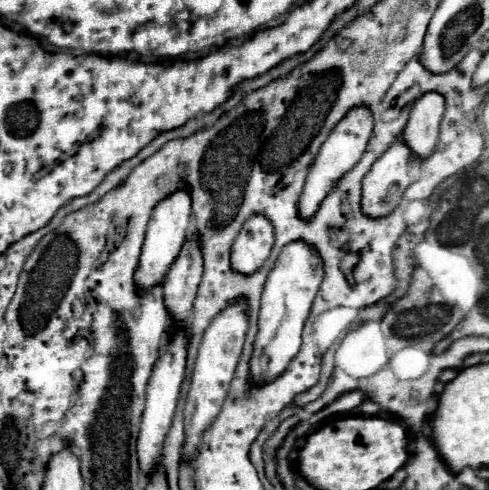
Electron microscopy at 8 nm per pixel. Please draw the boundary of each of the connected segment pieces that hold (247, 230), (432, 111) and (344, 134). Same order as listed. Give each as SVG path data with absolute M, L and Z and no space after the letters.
M249 217L231 247L231 269L253 275L263 267L273 247L273 227L265 217Z
M427 93L413 103L407 127L403 129L403 143L413 157L427 159L435 151L443 109L445 99L439 93Z
M357 107L357 109L351 109L341 121L339 125L333 129L333 133L327 137L327 141L321 145L313 165L309 167L309 175L305 179L305 187L303 187L303 193L301 193L301 199L297 203L297 215L301 219L311 219L321 201L335 189L337 181L355 167L355 163L361 159L365 147L367 147L367 141L371 137L371 131L373 131L373 117L369 113L367 107Z

